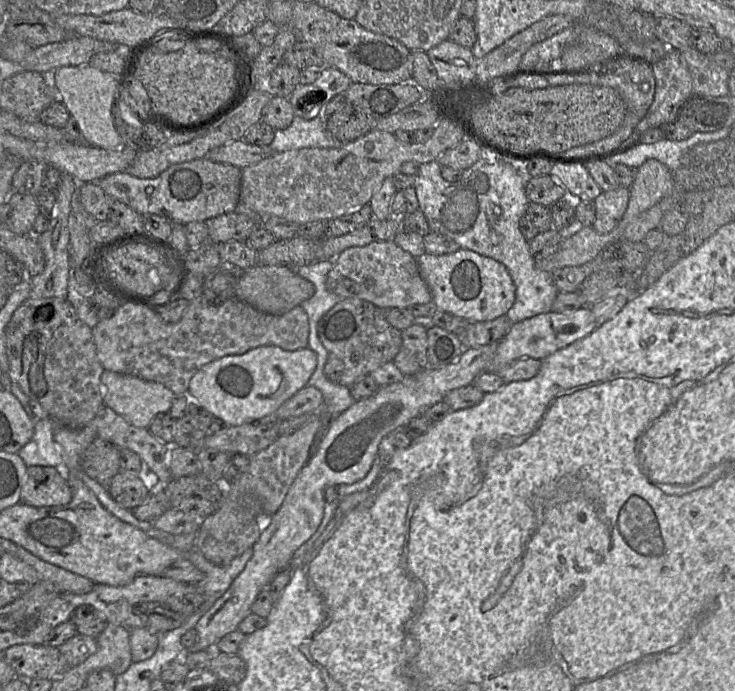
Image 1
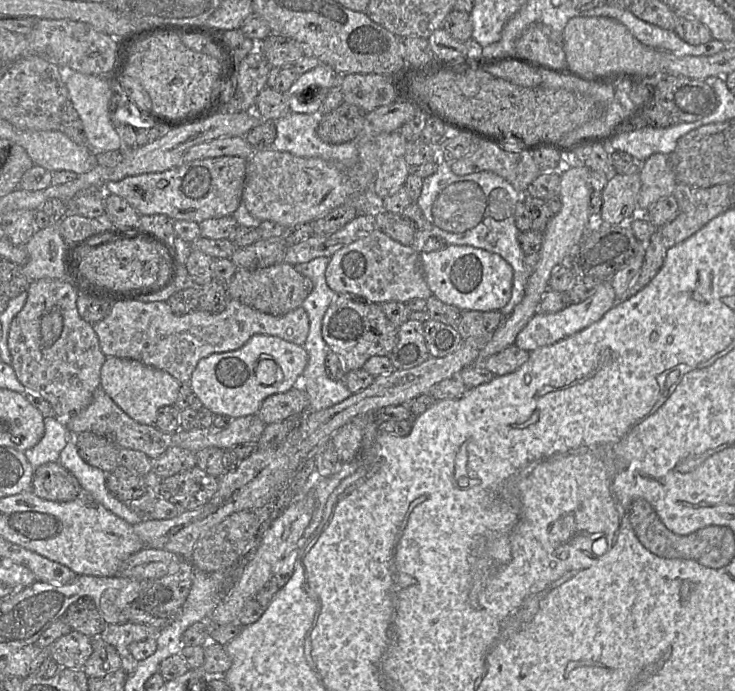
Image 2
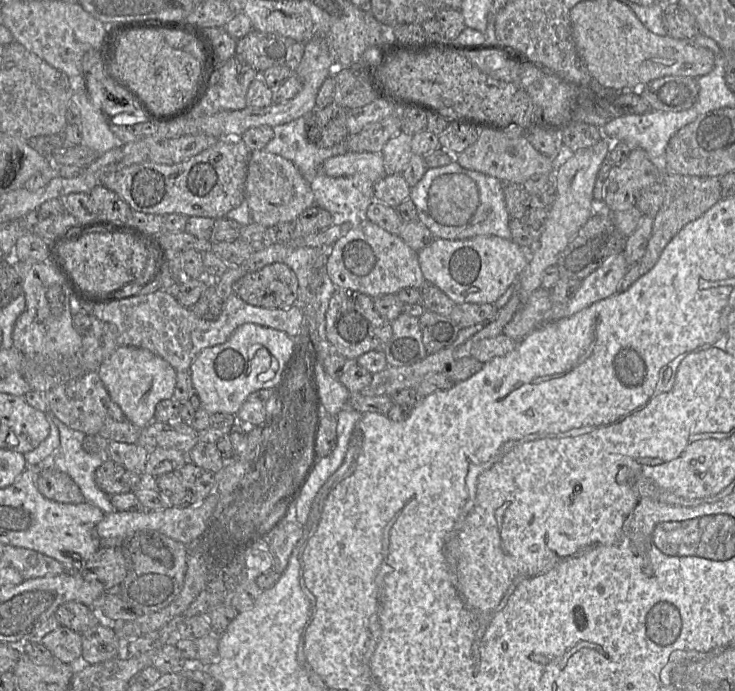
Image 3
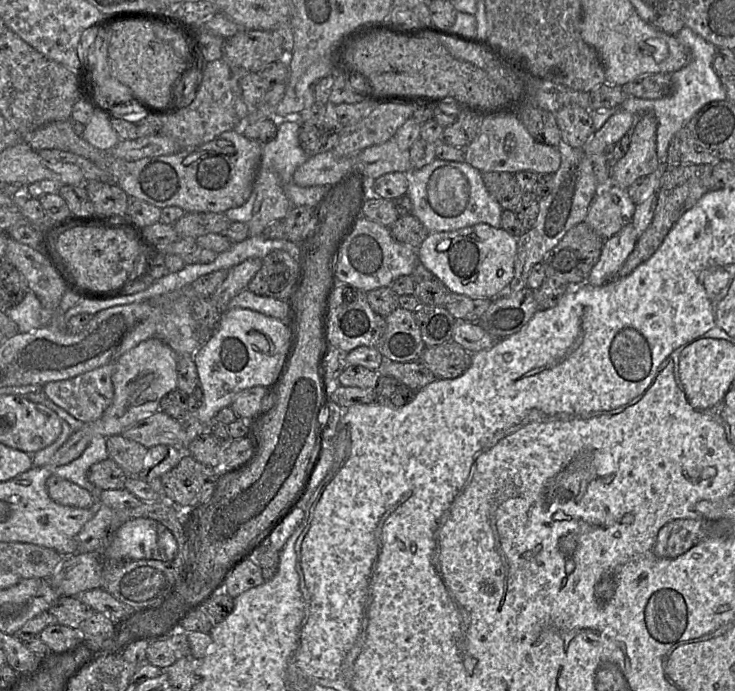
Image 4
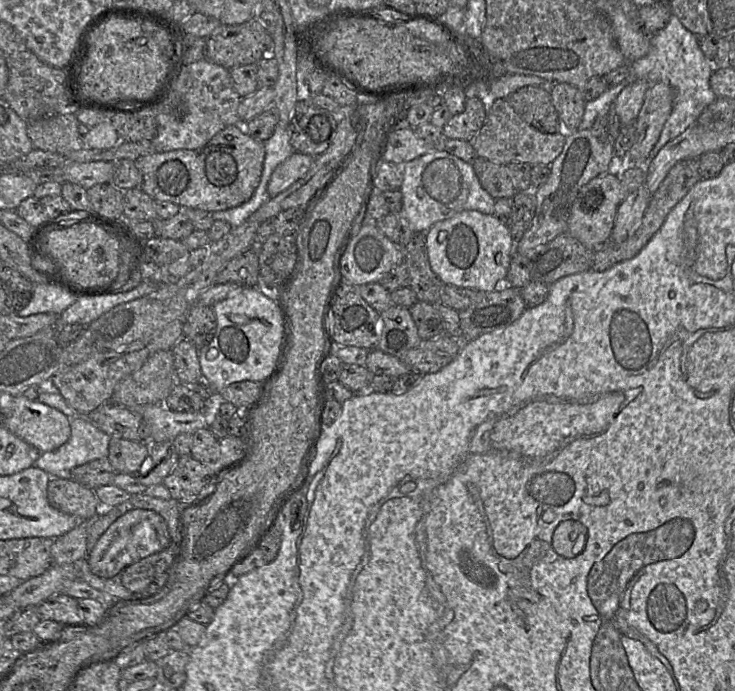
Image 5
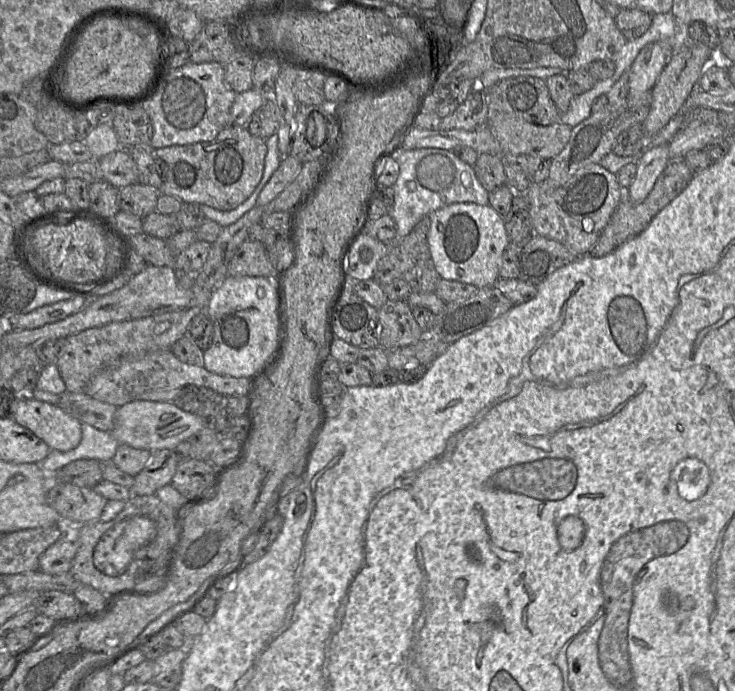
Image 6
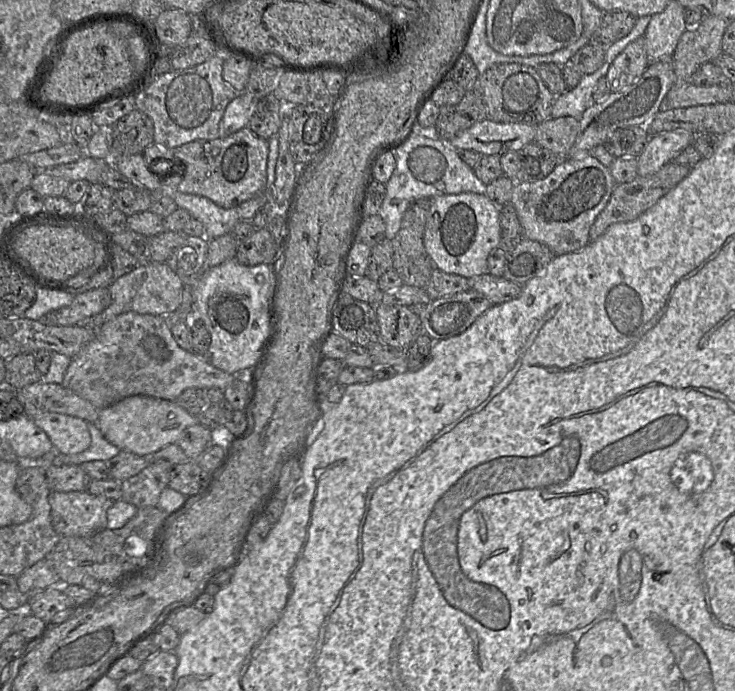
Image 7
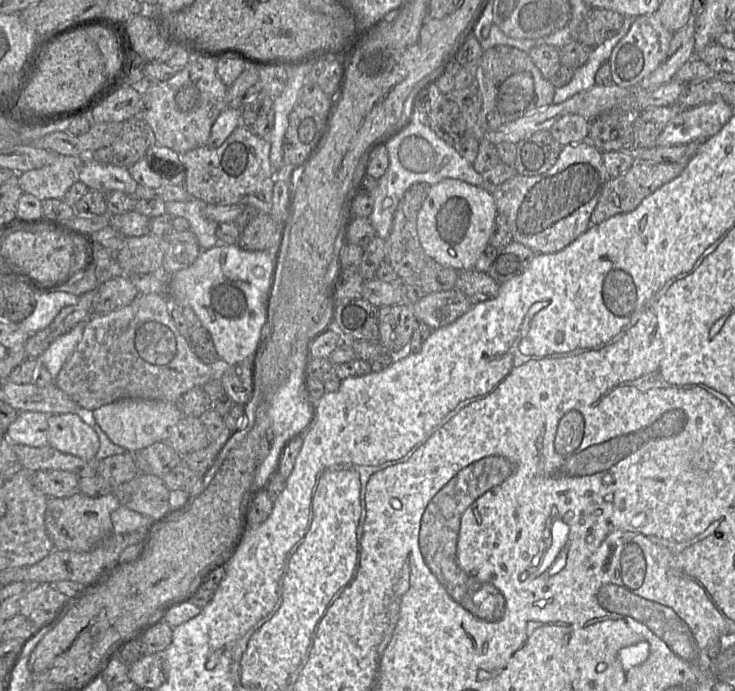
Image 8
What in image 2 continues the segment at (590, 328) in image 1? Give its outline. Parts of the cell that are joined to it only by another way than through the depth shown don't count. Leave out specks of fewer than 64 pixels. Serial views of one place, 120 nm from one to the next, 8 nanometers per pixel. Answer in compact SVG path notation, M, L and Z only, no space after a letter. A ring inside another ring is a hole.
M610 280L601 281L594 292L580 303L569 304L557 313L542 313L537 311L524 328L517 334L514 344L520 349L528 352L542 346L554 344L599 321L615 304L615 292Z

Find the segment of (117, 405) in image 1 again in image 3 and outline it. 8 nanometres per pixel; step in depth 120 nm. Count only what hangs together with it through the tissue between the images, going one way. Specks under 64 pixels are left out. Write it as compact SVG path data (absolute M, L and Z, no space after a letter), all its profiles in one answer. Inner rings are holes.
M134 346L118 347L97 369L111 400L116 403L138 428L144 428L154 420L156 405L174 398L177 371L163 358L149 350Z

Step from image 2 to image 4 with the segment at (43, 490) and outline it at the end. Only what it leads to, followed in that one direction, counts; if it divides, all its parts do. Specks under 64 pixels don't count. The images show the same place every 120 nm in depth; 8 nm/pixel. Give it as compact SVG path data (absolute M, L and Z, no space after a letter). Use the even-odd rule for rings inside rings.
M56 475L46 480L45 487L57 504L73 508L96 508L99 505L88 491Z

